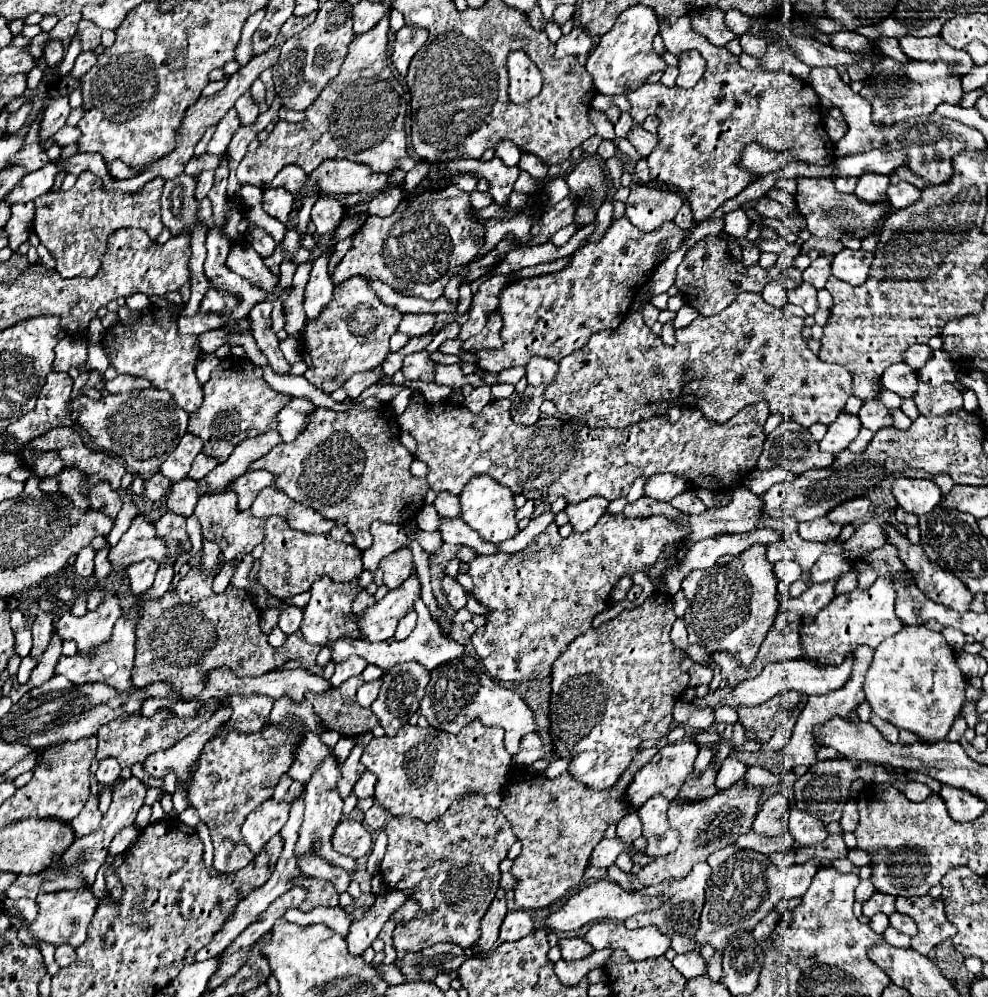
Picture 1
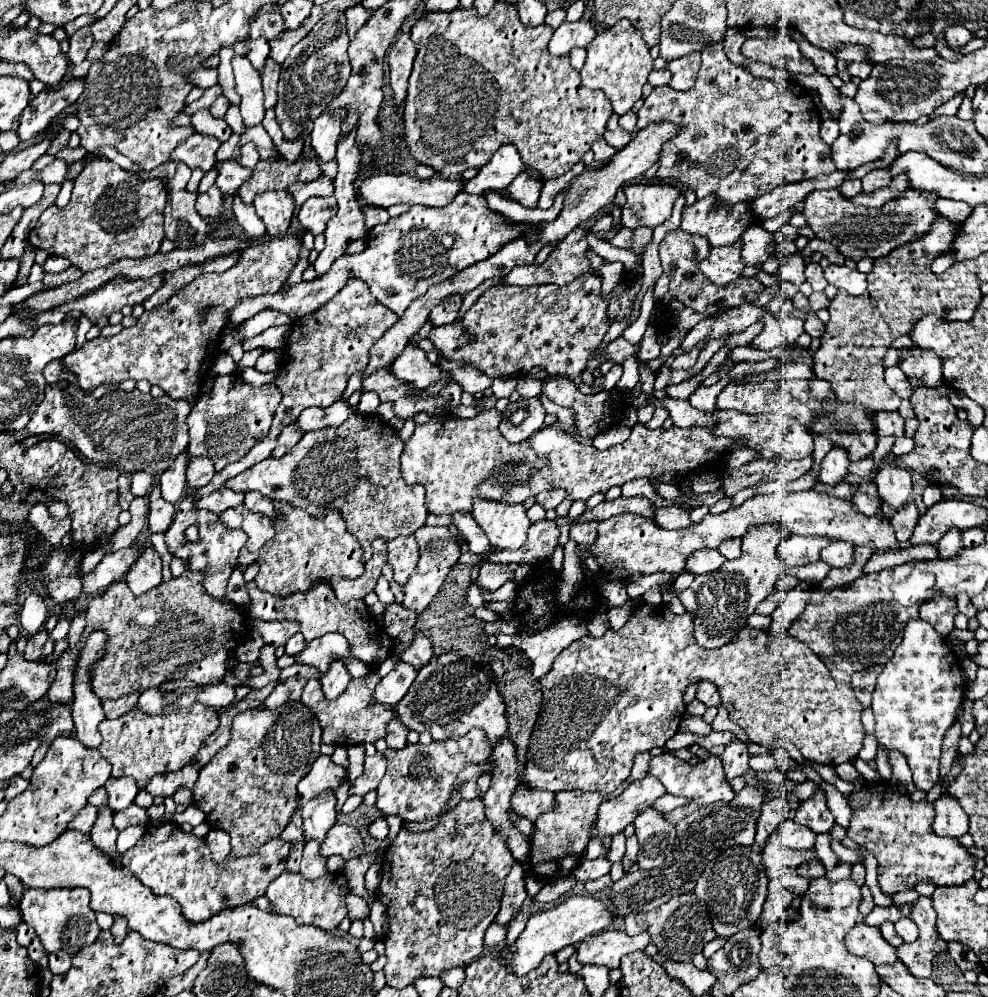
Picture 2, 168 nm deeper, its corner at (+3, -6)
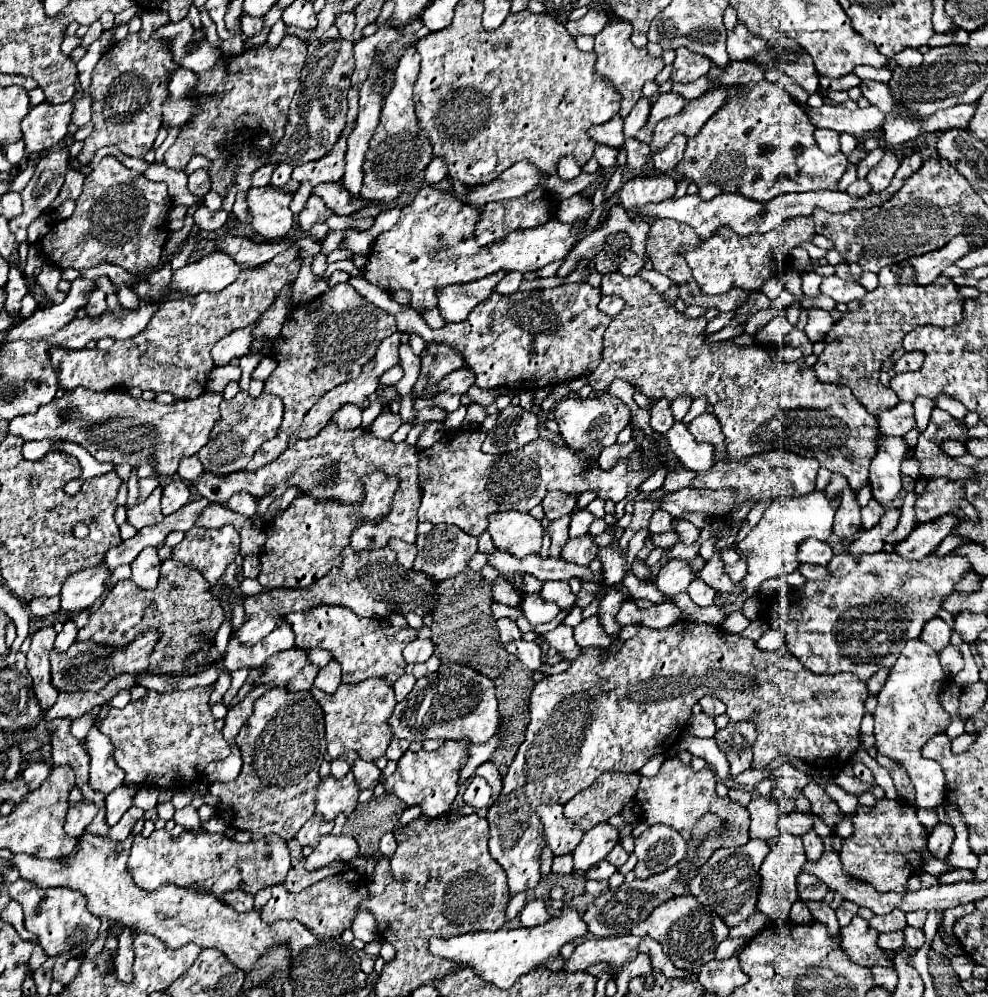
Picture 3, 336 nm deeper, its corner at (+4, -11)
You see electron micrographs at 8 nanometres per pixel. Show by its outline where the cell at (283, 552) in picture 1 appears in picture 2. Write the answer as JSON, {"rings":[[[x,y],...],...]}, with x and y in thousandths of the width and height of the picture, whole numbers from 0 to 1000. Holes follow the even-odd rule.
{"rings":[[[280,505],[286,515],[286,523],[278,525],[278,539],[270,543],[262,553],[262,575],[258,585],[264,593],[290,599],[301,593],[315,591],[321,583],[349,579],[359,581],[369,573],[367,551],[349,531],[349,523],[343,515],[335,513],[331,519],[315,519],[309,511],[295,511],[295,507]]]}

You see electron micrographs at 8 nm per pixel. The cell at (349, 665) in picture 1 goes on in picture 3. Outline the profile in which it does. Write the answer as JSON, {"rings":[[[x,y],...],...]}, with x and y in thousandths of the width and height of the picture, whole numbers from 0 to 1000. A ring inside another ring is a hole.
{"rings":[[[336,662],[332,664],[320,678],[318,690],[328,692],[330,696],[338,696],[338,692],[344,688],[344,668]]]}

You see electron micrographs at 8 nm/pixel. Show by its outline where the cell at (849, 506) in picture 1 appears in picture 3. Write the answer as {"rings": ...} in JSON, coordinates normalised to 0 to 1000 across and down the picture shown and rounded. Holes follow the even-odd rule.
{"rings":[[[883,499],[881,506],[879,506],[877,510],[872,510],[872,526],[874,526],[874,530],[877,530],[877,532],[885,530],[893,516],[895,516],[895,508]]]}

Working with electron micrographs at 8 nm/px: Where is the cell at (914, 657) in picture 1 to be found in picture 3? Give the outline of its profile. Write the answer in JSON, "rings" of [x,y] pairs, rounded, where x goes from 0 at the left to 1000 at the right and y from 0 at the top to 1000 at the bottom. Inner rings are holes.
{"rings":[[[921,642],[907,666],[901,672],[899,684],[889,696],[889,708],[885,714],[885,738],[889,754],[913,766],[919,774],[925,790],[927,790],[927,808],[941,812],[955,804],[955,776],[945,762],[937,762],[931,758],[935,744],[939,744],[945,736],[951,736],[962,726],[962,718],[953,712],[949,698],[953,694],[957,682],[957,674],[951,668],[949,656],[937,648],[933,642]]]}

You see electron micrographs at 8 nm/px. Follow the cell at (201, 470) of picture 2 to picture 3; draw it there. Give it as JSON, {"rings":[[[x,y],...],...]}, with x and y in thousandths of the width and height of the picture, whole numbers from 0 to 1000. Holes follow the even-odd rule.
{"rings":[[[190,457],[190,459],[186,459],[186,461],[182,463],[182,467],[180,467],[180,475],[182,475],[182,479],[186,479],[186,481],[190,481],[190,483],[194,483],[196,479],[202,479],[204,473],[206,473],[204,463],[202,463],[198,457]]]}

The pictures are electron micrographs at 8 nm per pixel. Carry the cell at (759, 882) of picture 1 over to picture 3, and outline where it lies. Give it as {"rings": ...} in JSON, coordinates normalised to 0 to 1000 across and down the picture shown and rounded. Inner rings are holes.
{"rings":[[[759,843],[755,849],[747,849],[747,853],[727,853],[727,857],[721,857],[719,865],[715,865],[715,869],[711,869],[711,873],[696,887],[696,893],[706,901],[706,905],[719,907],[723,915],[727,915],[741,931],[765,915],[765,899],[769,893],[767,873],[775,857],[777,847],[773,843]]]}

